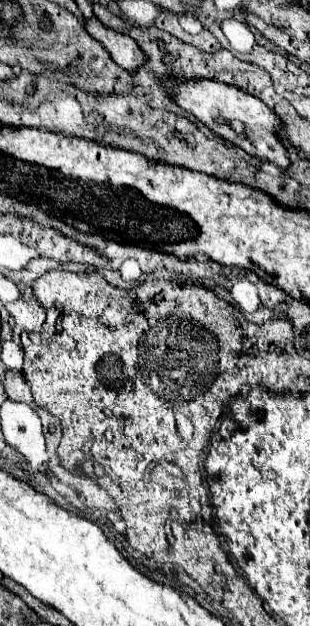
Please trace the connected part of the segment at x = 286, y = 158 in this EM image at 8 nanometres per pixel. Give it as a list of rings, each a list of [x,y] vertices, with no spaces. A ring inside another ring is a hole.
[[[200,80],[198,84],[174,84],[172,98],[176,100],[176,104],[180,104],[180,108],[184,108],[192,116],[196,116],[200,122],[204,122],[220,138],[236,144],[238,148],[242,148],[250,156],[258,158],[260,162],[270,162],[270,164],[278,166],[280,170],[290,168],[290,164],[292,164],[290,154],[282,146],[284,142],[280,140],[282,130],[284,130],[282,120],[270,108],[266,108],[266,104],[262,104],[262,100],[258,100],[258,98],[254,98],[254,96],[250,96],[230,84],[218,84],[214,80]],[[236,120],[246,124],[246,134],[248,134],[246,140],[242,140],[240,136],[234,134],[232,124]]]

